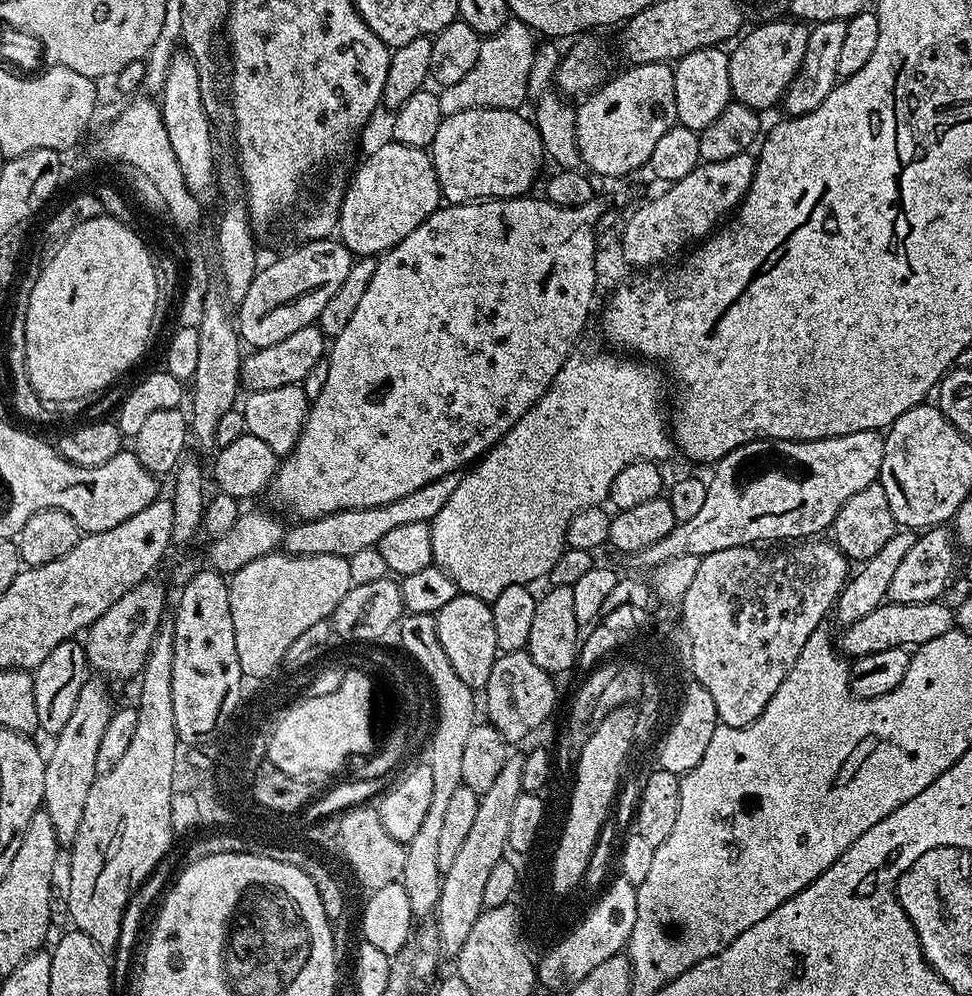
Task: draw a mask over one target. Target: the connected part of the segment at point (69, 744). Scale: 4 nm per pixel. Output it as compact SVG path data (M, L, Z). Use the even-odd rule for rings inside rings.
M90 678L82 686L82 694L78 694L78 703L74 706L74 714L70 714L70 722L62 726L62 730L51 741L52 753L47 753L44 769L46 770L46 782L44 783L44 803L42 810L50 814L50 822L54 826L54 834L57 842L62 846L71 846L78 834L78 826L82 826L82 810L86 810L86 798L90 795L90 786L94 786L97 778L98 746L102 743L102 734L110 722L114 711L114 703L108 697L103 686Z

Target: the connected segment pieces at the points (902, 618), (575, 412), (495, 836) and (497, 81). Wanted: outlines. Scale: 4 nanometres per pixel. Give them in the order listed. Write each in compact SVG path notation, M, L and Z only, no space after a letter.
M931 600L925 604L879 604L866 618L858 618L858 622L847 625L840 636L839 651L845 657L855 658L866 654L878 654L878 650L894 650L895 648L915 649L930 642L930 638L938 638L938 634L953 631L954 612L940 600Z
M596 352L593 356L579 356L579 354L569 356L568 361L562 366L562 370L558 370L558 374L554 374L554 382L550 382L550 386L544 391L542 398L538 398L538 402L534 406L530 406L530 410L526 410L526 414L522 414L522 418L518 418L516 425L490 451L485 452L478 462L473 463L461 475L454 494L450 494L450 502L446 502L446 506L442 506L442 510L438 510L436 517L430 521L432 563L446 574L450 574L450 578L454 578L456 587L461 593L490 602L494 598L498 598L498 594L502 594L502 590L506 590L506 586L515 584L532 586L535 585L535 580L543 581L548 575L550 558L559 556L566 547L564 526L574 511L572 500L580 500L576 502L607 501L610 486L614 486L614 478L618 478L622 466L635 460L665 462L664 460L671 458L672 452L674 453L674 441L670 435L670 424L666 416L664 420L664 408L660 405L664 400L663 386L656 381L656 376L648 369L651 367L647 363L637 362L624 354L608 352Z
M509 755L508 761L498 773L498 778L494 778L493 784L490 785L490 790L479 793L480 801L474 814L474 823L470 826L450 870L442 873L440 897L434 913L441 957L456 957L458 950L462 950L462 942L466 942L474 922L485 909L482 890L486 887L486 881L494 871L494 866L498 866L498 862L505 859L509 851L510 817L514 811L514 802L518 802L522 792L523 765L523 755Z
M510 20L502 30L492 36L485 37L479 46L478 60L474 62L474 67L462 78L461 82L456 82L439 91L439 106L445 115L450 113L460 113L462 109L476 108L511 108L521 107L523 100L527 99L527 85L529 72L533 64L536 49L535 35L524 23L517 20Z

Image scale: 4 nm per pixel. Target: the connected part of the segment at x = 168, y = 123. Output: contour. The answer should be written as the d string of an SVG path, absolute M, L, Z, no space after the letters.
M186 50L175 51L171 58L158 103L163 125L166 126L167 137L181 167L187 190L197 198L203 197L202 194L208 193L216 182L214 142L209 118L211 115L201 96L201 78L197 64Z

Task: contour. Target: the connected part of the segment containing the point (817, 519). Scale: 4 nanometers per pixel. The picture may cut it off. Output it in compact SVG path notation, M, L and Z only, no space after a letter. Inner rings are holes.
M879 431L855 432L821 440L755 440L738 446L716 461L716 473L707 477L706 499L698 514L677 522L674 530L670 530L666 538L654 542L654 546L627 553L623 557L624 564L628 568L658 570L670 562L670 558L709 556L718 550L756 546L761 543L759 540L800 542L805 538L819 537L831 529L838 510L846 506L846 498L879 481L883 453L884 436Z

